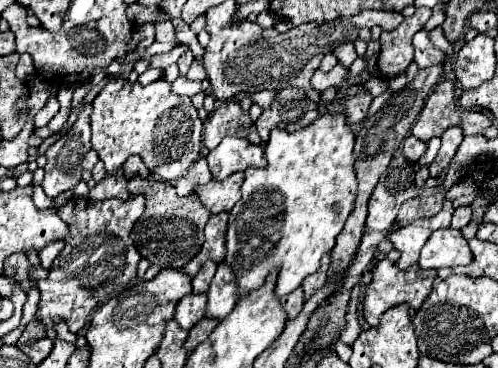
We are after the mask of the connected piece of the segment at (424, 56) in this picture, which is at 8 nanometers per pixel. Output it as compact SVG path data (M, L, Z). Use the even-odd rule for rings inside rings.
M418 31L412 39L414 43L414 49L416 49L416 55L414 55L414 61L418 63L418 67L428 67L428 65L436 65L436 63L442 63L446 59L444 51L440 49L434 49L434 45L430 43L430 33L428 31Z

